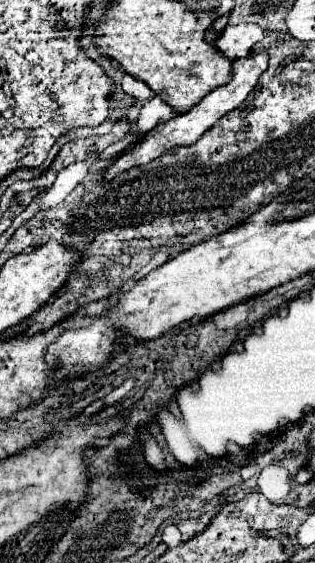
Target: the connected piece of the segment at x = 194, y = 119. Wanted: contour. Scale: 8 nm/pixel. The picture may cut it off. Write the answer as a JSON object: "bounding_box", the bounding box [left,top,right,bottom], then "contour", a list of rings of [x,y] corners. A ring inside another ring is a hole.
{"bounding_box":[103,53,269,179],"contour":[[[255,53],[255,55],[241,57],[241,59],[233,61],[233,79],[231,79],[227,85],[221,85],[221,87],[213,89],[213,91],[211,91],[209,95],[205,95],[197,105],[193,105],[187,113],[177,115],[177,117],[171,117],[171,119],[169,119],[167,123],[163,123],[161,127],[153,129],[147,139],[139,141],[133,149],[125,151],[119,159],[115,159],[115,163],[113,163],[109,169],[105,169],[103,177],[105,177],[105,179],[113,179],[113,177],[117,177],[119,173],[123,173],[123,171],[127,171],[127,169],[131,169],[131,167],[139,167],[139,165],[151,163],[153,159],[161,157],[163,153],[167,153],[167,151],[171,151],[171,149],[175,149],[175,147],[183,147],[183,145],[195,143],[195,141],[197,141],[205,131],[209,131],[223,115],[227,115],[229,111],[237,109],[237,107],[245,101],[245,97],[251,93],[251,89],[255,87],[257,79],[261,77],[261,73],[267,69],[267,63],[269,63],[269,55],[267,55],[267,53]]]}

